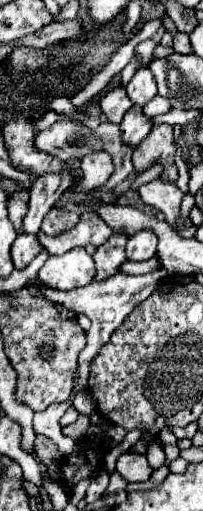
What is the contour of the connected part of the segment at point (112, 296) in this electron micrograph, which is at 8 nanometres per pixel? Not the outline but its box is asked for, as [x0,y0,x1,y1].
[27,270,167,392]

